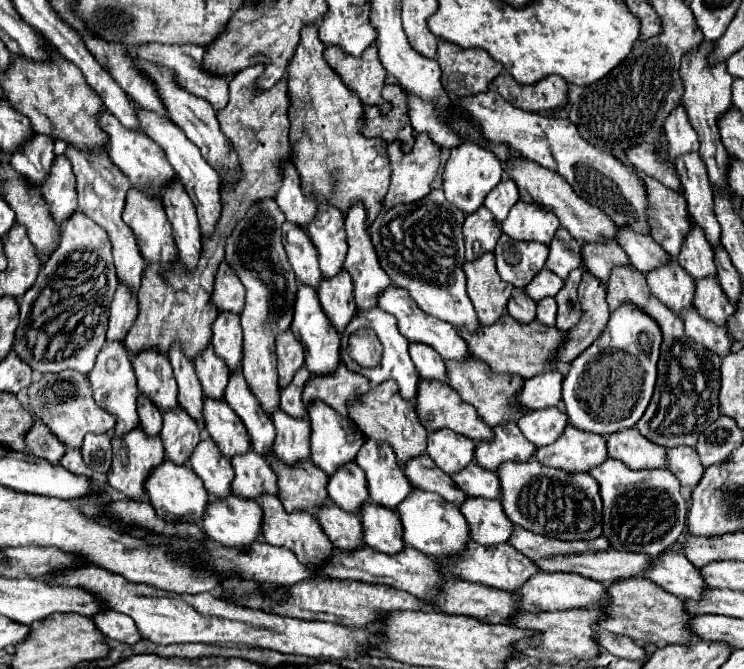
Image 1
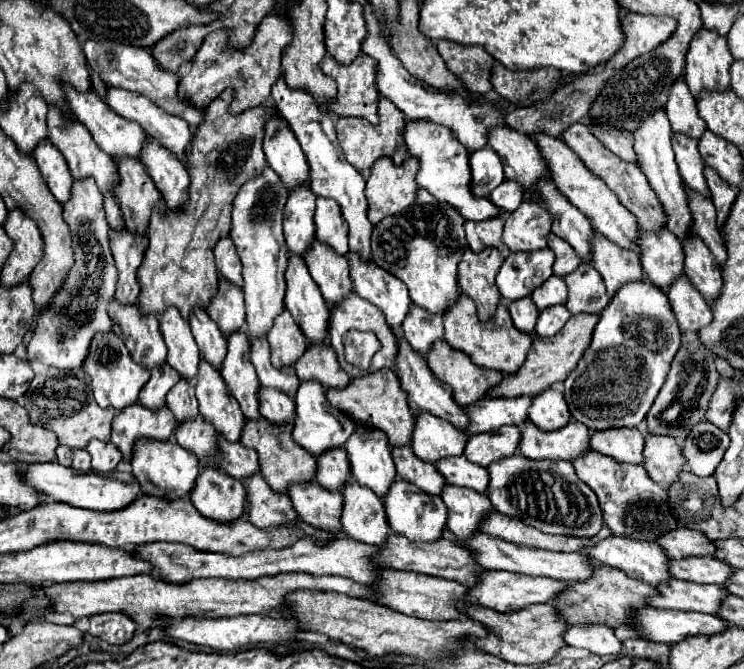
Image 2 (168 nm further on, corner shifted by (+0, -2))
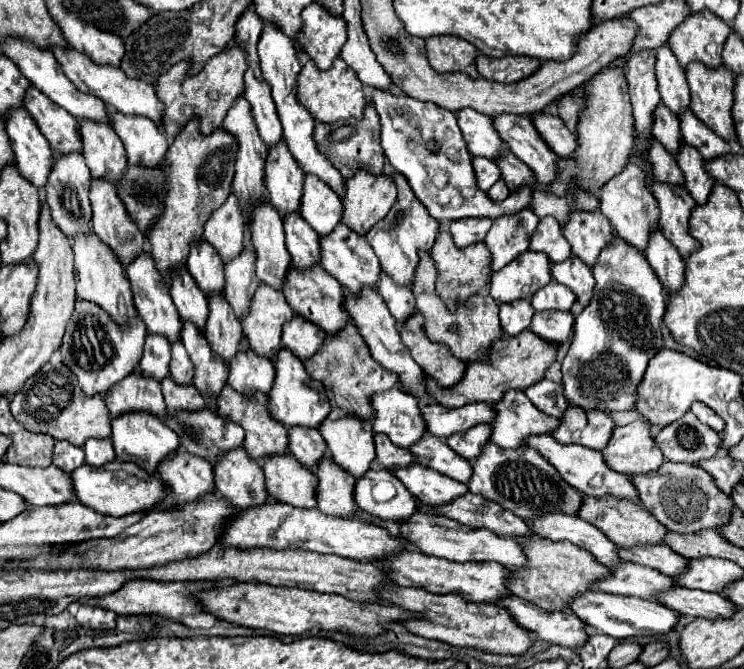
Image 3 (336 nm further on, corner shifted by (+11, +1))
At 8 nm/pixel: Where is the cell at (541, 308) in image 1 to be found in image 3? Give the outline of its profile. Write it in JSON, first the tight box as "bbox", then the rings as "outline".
{"bbox":[530,311,574,345],"outline":[[[540,311],[534,313],[530,331],[540,335],[540,339],[548,341],[548,343],[556,343],[556,345],[564,345],[570,335],[572,335],[572,327],[574,327],[574,317],[568,311]]]}

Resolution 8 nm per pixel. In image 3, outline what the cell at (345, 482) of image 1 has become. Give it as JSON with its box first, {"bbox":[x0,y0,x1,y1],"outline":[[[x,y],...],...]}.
{"bbox":[288,427,324,467],"outline":[[[288,427],[288,451],[304,465],[314,467],[324,455],[324,439],[312,427]]]}

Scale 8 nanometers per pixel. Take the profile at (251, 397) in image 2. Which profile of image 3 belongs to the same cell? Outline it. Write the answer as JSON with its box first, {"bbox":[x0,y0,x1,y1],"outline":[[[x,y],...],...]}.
{"bbox":[204,295,242,363],"outline":[[[208,295],[208,319],[204,335],[212,349],[216,349],[226,363],[242,347],[242,325],[238,323],[234,309],[226,301],[226,295]]]}

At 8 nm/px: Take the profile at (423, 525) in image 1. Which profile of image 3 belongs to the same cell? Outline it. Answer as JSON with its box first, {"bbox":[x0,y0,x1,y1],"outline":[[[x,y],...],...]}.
{"bbox":[354,469,418,521],"outline":[[[388,469],[366,471],[354,485],[356,505],[382,521],[402,521],[418,511],[416,499]]]}

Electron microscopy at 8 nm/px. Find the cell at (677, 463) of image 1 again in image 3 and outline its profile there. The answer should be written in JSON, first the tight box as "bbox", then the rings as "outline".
{"bbox":[602,421,664,475],"outline":[[[632,421],[624,427],[614,427],[608,445],[602,449],[606,465],[622,475],[656,471],[664,457],[650,435],[650,425]]]}

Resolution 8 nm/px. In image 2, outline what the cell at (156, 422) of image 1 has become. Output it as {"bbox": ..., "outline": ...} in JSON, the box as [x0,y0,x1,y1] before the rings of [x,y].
{"bbox":[139,364,179,410],"outline":[[[163,364],[159,370],[151,370],[149,382],[139,392],[139,404],[149,410],[159,410],[165,406],[165,394],[179,382],[179,374],[171,366]]]}

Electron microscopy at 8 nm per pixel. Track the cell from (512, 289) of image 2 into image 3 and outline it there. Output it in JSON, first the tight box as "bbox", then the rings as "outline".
{"bbox":[490,251,552,303],"outline":[[[526,251],[520,259],[514,259],[508,267],[492,275],[490,295],[500,303],[532,299],[532,295],[550,281],[552,275],[548,255]]]}

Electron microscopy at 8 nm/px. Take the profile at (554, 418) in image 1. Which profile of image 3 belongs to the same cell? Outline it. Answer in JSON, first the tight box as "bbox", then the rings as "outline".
{"bbox":[524,379,568,417],"outline":[[[542,379],[544,383],[534,383],[530,385],[524,393],[528,395],[528,399],[540,409],[544,411],[546,415],[552,415],[552,417],[560,417],[564,413],[564,409],[568,407],[568,401],[562,393],[562,385],[560,383],[554,383],[554,381],[548,381],[548,379]]]}

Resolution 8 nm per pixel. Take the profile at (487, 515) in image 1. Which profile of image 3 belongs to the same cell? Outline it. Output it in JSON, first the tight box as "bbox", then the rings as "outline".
{"bbox":[394,463,468,505],"outline":[[[412,463],[408,467],[398,467],[394,469],[394,475],[420,503],[426,505],[448,503],[468,491],[464,483],[456,483],[454,479],[448,479],[418,463]]]}

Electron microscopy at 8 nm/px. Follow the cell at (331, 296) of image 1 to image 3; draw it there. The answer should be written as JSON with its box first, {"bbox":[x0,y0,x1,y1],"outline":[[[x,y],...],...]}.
{"bbox":[284,211,320,269],"outline":[[[298,211],[284,215],[284,233],[286,233],[286,249],[292,257],[292,265],[304,269],[320,261],[320,237],[298,215]]]}

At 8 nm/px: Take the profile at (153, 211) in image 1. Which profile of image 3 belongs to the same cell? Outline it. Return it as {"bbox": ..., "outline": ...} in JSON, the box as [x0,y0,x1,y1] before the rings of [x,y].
{"bbox":[78,119,128,185],"outline":[[[78,119],[78,131],[84,145],[82,155],[92,177],[104,177],[116,185],[128,163],[120,137],[110,123],[96,123],[92,119]]]}

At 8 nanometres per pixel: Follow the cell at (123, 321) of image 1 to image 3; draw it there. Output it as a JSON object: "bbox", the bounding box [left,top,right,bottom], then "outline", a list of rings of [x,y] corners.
{"bbox":[90,177,144,267],"outline":[[[92,177],[90,203],[96,235],[100,235],[100,239],[120,255],[120,261],[126,267],[138,253],[142,253],[144,235],[128,219],[124,205],[116,197],[114,183]]]}

